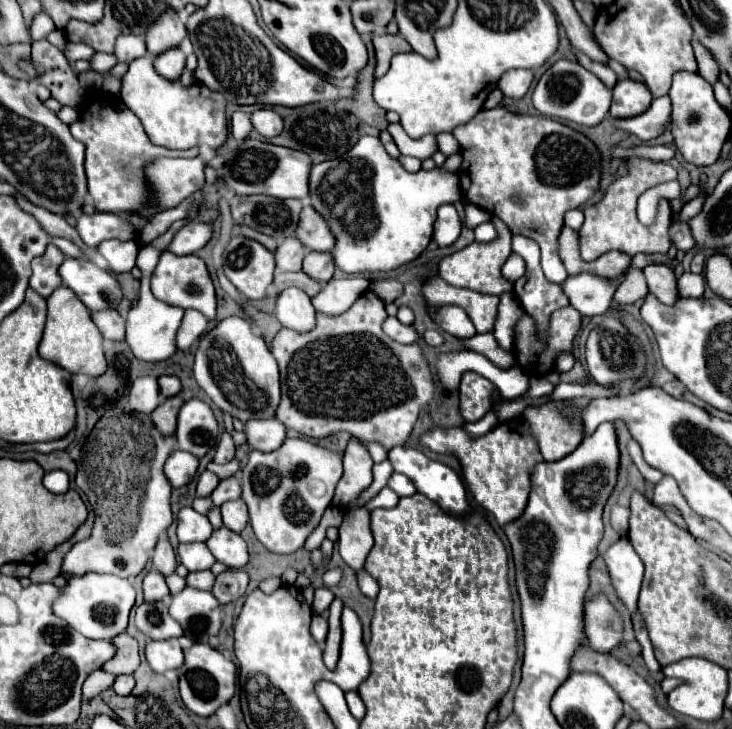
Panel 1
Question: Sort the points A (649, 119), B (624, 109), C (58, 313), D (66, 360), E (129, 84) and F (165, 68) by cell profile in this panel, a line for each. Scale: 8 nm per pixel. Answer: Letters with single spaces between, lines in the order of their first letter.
A
B
C D
E
F

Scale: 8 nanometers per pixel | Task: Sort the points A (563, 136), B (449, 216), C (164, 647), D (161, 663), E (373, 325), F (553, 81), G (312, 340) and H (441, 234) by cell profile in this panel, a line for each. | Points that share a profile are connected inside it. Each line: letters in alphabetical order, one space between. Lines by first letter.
A
B H
C D
E G
F

